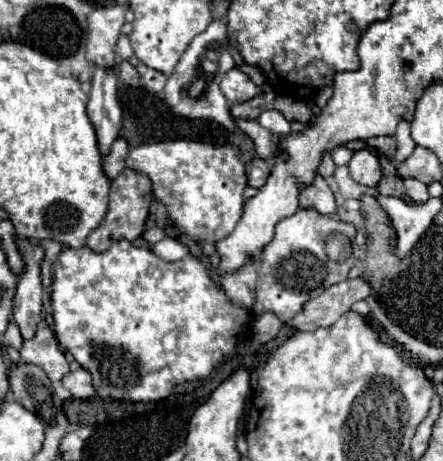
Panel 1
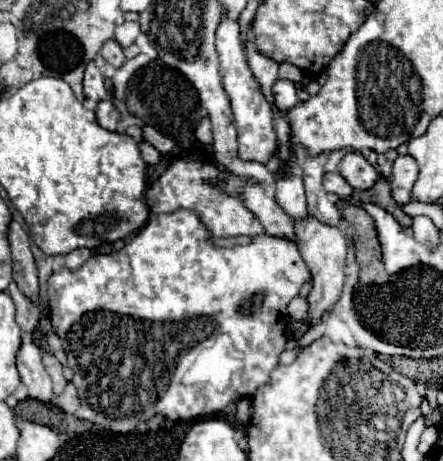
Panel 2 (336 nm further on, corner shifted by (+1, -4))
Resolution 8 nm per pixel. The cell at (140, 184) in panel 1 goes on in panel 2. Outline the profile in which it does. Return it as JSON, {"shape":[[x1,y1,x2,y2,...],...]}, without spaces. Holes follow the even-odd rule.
{"shape":[[76,248,70,254,66,254,66,268,68,270,76,270,78,266,82,266,88,258,90,258,90,250,88,248]]}

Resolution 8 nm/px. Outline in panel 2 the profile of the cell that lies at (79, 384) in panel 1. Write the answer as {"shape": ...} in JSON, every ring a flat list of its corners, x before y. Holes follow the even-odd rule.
{"shape":[[68,382,68,386,64,388,64,392,56,398,56,406,66,412,66,414,74,414,76,408,78,408,78,394,76,394,76,388,72,382]]}

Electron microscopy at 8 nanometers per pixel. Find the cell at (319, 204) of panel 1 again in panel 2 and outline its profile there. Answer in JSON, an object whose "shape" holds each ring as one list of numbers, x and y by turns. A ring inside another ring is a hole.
{"shape":[[316,218,296,220,296,236,298,236,298,250,310,270,312,276,312,290,308,294,308,326,320,322,324,312,330,312,340,298,342,284,344,284,344,264,346,264,346,238,338,228,326,226]]}

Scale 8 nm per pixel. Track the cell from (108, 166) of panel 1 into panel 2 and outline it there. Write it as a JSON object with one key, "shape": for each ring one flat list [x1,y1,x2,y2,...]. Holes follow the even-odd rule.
{"shape":[[102,100,98,102,96,106,96,118,98,118,98,124,106,130,116,130,116,120,118,120,118,110,114,106,112,100]]}

